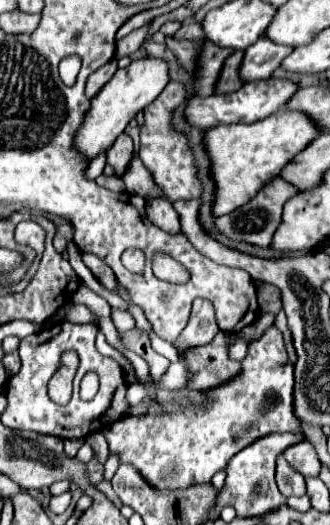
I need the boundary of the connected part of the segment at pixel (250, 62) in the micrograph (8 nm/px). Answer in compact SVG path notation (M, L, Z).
M261 36L255 44L251 44L245 50L245 58L241 64L241 76L245 78L245 82L269 78L273 74L273 70L277 70L281 66L281 62L293 50L295 48L291 48L291 46L277 44L277 42L269 40L267 36Z

